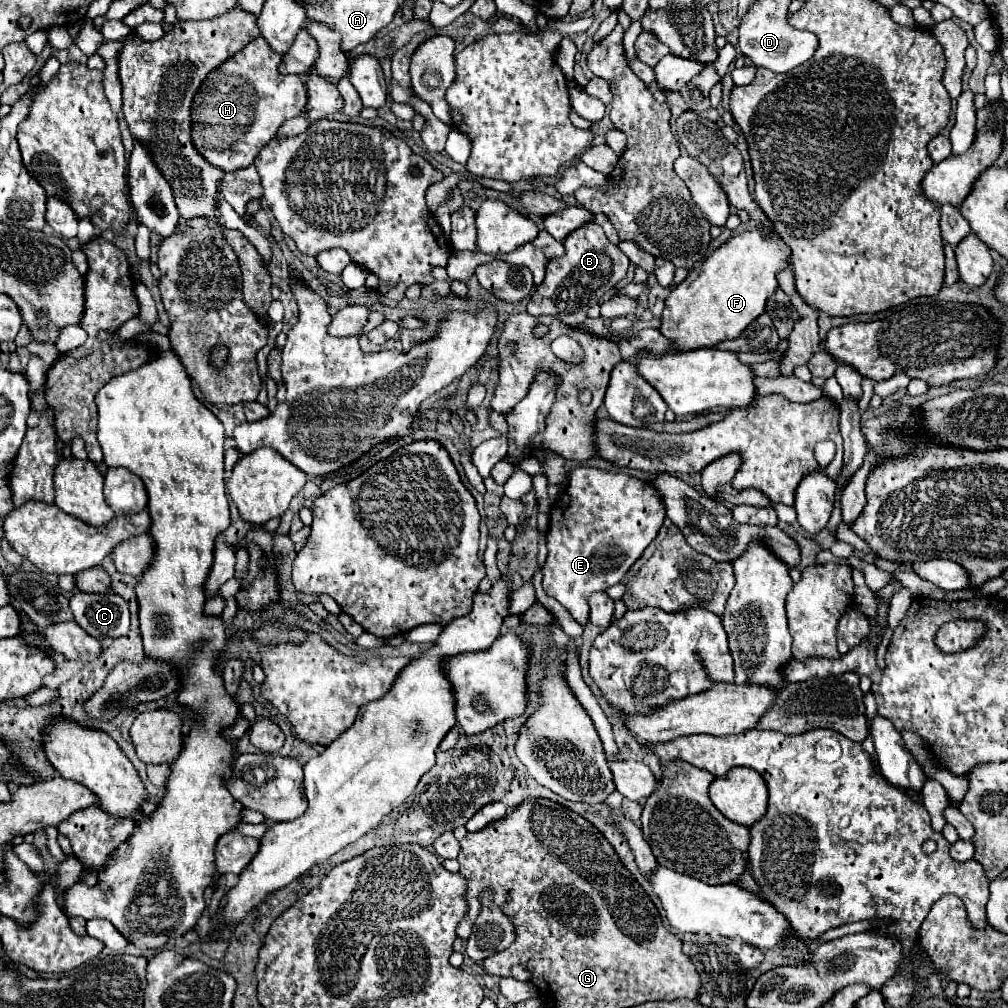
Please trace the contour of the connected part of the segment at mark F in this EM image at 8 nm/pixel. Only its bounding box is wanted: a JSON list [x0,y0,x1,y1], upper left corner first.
[660,227,790,351]

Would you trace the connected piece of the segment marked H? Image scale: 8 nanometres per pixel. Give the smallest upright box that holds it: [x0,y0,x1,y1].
[192,37,306,171]

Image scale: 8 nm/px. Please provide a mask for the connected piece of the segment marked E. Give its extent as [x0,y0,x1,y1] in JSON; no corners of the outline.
[544,467,664,625]

